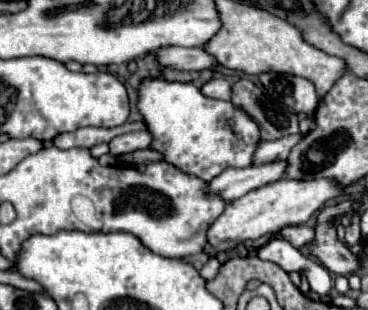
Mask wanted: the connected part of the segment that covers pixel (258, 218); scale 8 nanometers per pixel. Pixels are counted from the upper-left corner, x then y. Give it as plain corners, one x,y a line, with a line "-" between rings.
279,179
279,181
273,181
271,185
253,189
247,195
227,203
225,211
207,229
207,243
215,249
215,253
221,253
221,251
229,251
249,239
259,239
261,235
267,235
267,233
279,233
283,227
303,225
325,201
337,197
341,191
343,191
341,187
335,187
335,183
327,181
327,179
315,179
315,181

